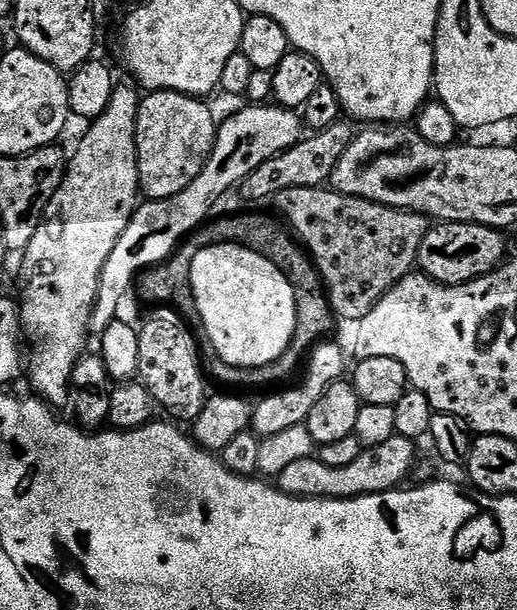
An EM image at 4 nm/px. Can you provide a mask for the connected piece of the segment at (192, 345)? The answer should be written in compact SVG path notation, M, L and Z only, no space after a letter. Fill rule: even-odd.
M173 308L158 311L150 318L148 315L139 327L139 378L151 392L158 407L170 414L170 419L178 418L173 420L192 424L196 422L199 412L203 412L207 397L207 374L203 362L201 366L201 354L197 351L197 342L188 324L177 315L180 313Z

